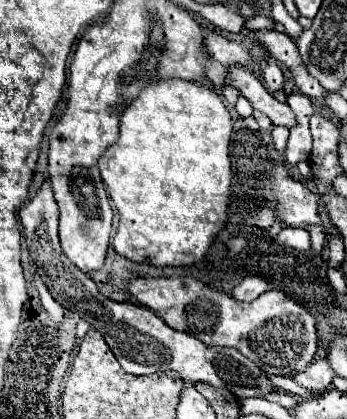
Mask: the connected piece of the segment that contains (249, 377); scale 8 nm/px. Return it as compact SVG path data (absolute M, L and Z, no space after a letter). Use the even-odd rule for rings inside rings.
M44 183L34 199L30 199L20 209L20 221L24 225L26 243L30 251L30 259L36 263L36 273L48 287L50 295L68 311L80 315L88 321L100 335L104 335L108 347L116 355L118 363L124 371L132 375L148 375L156 371L176 371L182 379L204 381L218 389L232 391L238 399L244 397L264 397L274 393L274 385L264 371L258 369L250 359L246 359L240 351L230 347L206 347L202 341L194 339L184 331L176 331L166 325L158 315L154 315L144 305L134 303L118 303L106 299L98 289L92 277L70 263L70 259L62 253L60 237L58 237L58 205L54 201L52 189Z

